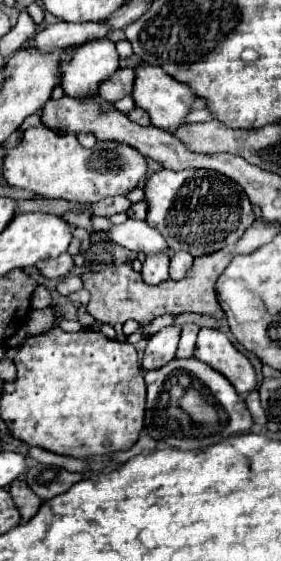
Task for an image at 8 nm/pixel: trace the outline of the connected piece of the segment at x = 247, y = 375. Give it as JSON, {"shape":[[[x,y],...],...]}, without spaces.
{"shape":[[[202,328],[196,340],[194,358],[218,370],[240,396],[246,396],[258,386],[256,372],[250,360],[234,348],[230,338],[214,328]]]}

